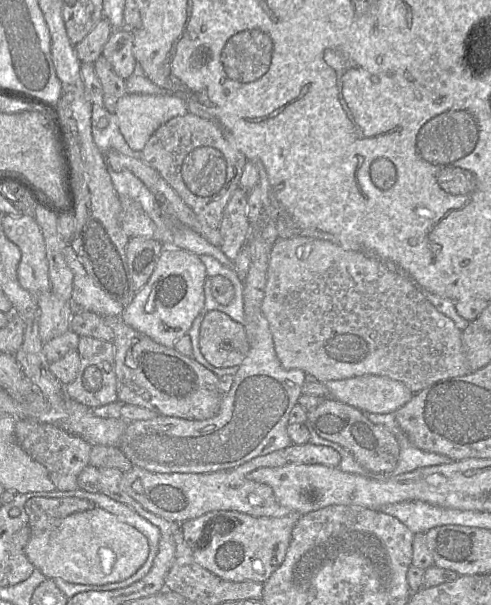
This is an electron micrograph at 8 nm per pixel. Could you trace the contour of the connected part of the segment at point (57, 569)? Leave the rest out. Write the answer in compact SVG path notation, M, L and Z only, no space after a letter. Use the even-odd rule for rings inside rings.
M95 507L91 510L73 513L57 526L41 534L32 533L25 553L34 567L47 578L62 578L75 584L103 585L120 582L134 575L146 562L149 550L147 537L138 529L105 509Z

